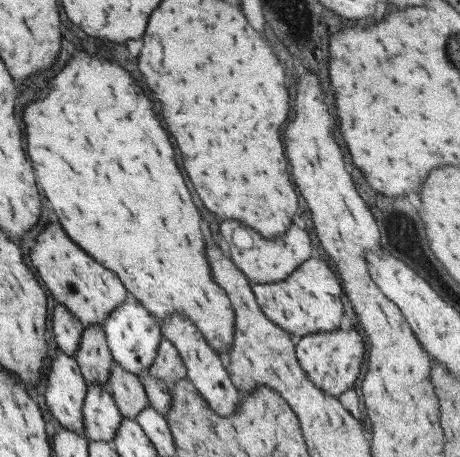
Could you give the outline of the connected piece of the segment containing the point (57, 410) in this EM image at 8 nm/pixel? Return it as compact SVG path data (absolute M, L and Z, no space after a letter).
M61 350L59 351L60 353L51 360L50 372L46 376L45 403L59 426L75 432L78 436L86 437L83 427L82 405L87 384L79 373L79 368L73 355L68 356Z

